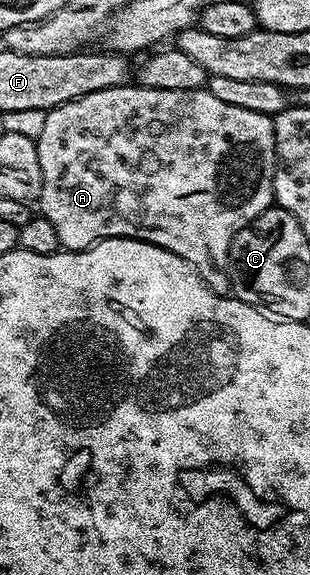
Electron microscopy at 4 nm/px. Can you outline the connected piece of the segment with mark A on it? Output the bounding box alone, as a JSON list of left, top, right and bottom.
[35,83,276,294]

